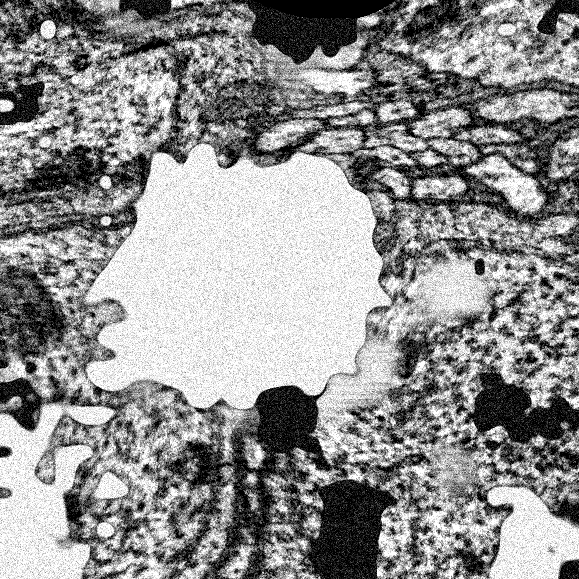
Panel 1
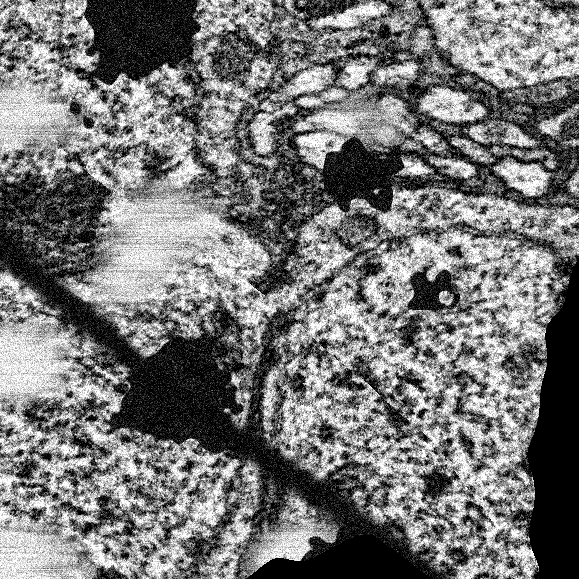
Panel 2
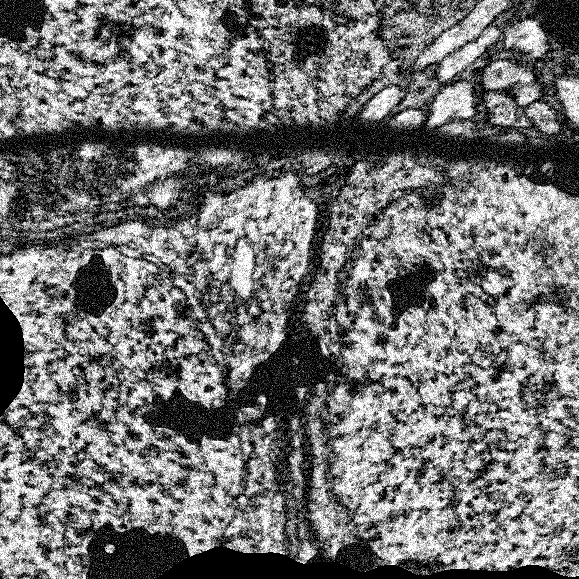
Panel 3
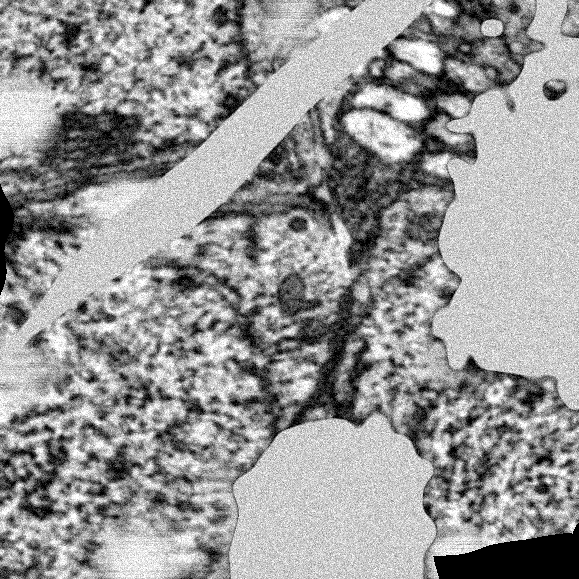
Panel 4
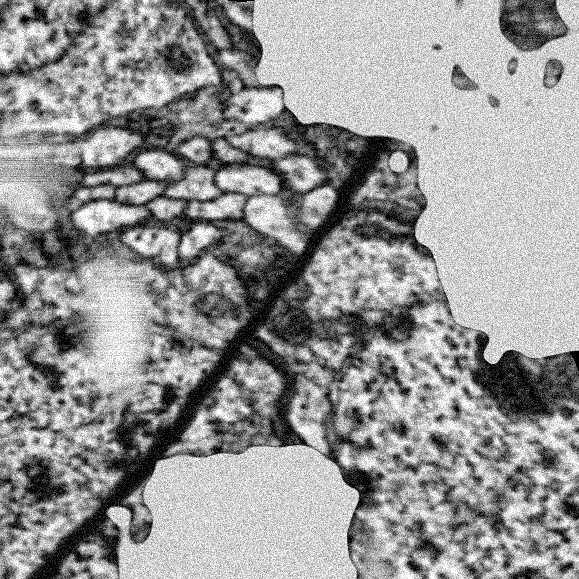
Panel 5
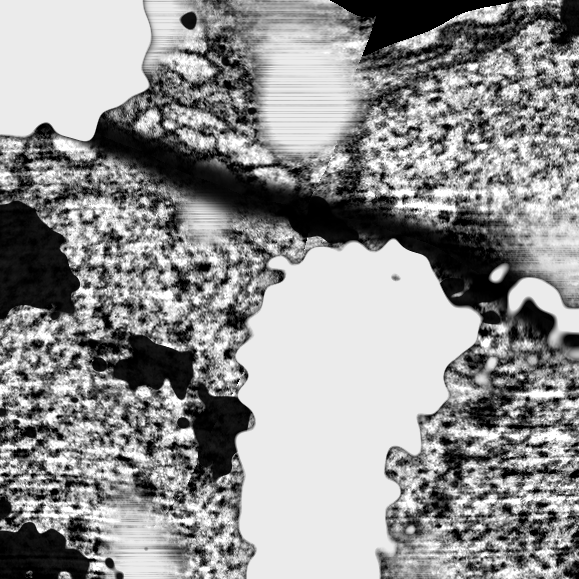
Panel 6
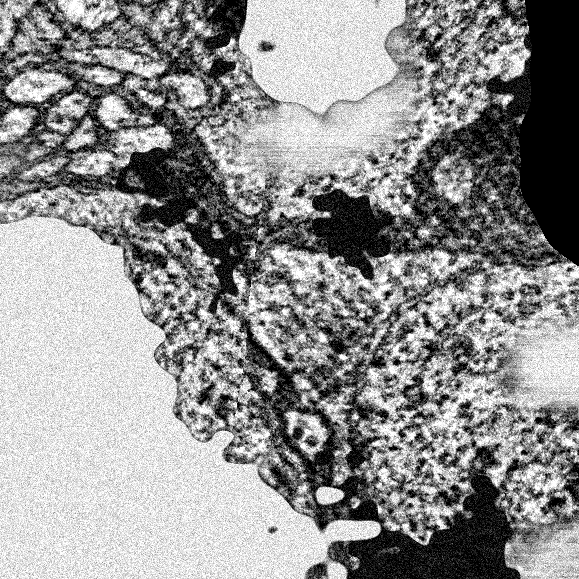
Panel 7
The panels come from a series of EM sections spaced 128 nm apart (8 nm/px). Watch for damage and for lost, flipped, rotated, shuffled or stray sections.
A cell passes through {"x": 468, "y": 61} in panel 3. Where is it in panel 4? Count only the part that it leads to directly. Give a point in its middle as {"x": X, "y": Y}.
{"x": 426, "y": 55}

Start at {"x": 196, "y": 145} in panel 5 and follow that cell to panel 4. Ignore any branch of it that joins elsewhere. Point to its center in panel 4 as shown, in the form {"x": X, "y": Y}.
{"x": 470, "y": 77}

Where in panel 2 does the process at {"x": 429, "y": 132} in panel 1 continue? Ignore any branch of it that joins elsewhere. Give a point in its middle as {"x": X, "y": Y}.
{"x": 455, "y": 107}

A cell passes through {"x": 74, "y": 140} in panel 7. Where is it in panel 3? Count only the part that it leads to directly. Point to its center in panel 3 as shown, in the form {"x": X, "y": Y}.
{"x": 503, "y": 113}

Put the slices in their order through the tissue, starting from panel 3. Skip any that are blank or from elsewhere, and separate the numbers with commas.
3, 7, 2, 4, 6, 1, 5

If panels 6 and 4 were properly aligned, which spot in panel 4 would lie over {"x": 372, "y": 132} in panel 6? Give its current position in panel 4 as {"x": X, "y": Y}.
{"x": 209, "y": 22}

